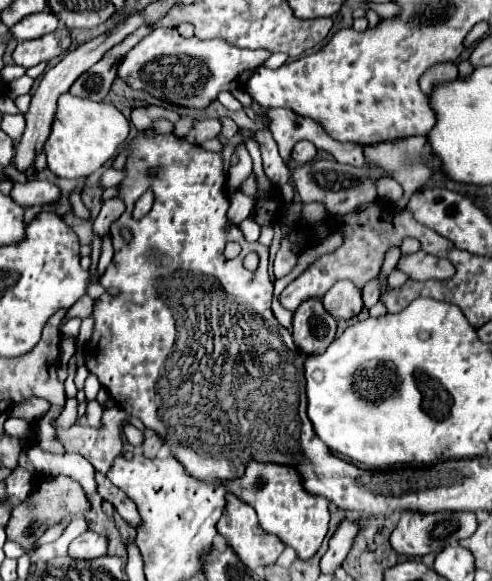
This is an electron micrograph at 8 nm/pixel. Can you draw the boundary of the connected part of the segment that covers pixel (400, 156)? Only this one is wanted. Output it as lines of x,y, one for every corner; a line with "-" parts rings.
408,137
406,141
386,141
364,147
366,163
384,169
384,173
388,173
404,187
403,197
390,206
396,213
405,210
412,193
420,185
424,185
432,175
430,169
420,161
424,149
426,149
424,137

